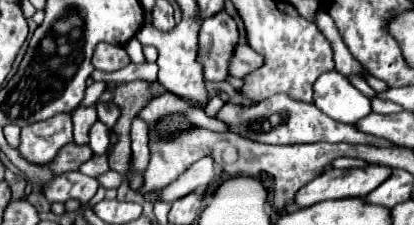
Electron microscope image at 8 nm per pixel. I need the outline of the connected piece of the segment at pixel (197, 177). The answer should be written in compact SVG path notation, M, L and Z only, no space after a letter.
M205 156L201 158L201 162L195 162L189 170L185 170L175 182L171 182L169 186L161 188L161 190L153 190L149 194L145 194L145 200L149 202L175 202L177 198L193 192L199 186L209 186L213 180L217 178L217 166L213 162L213 158Z

